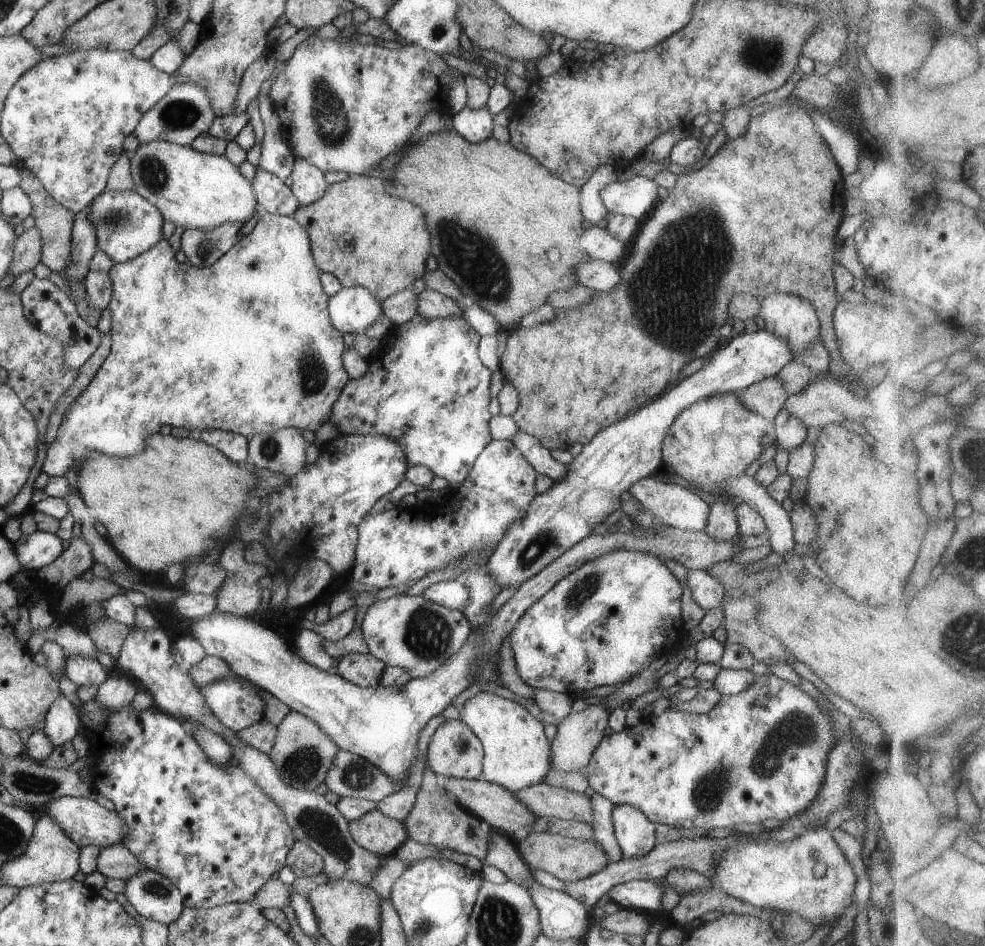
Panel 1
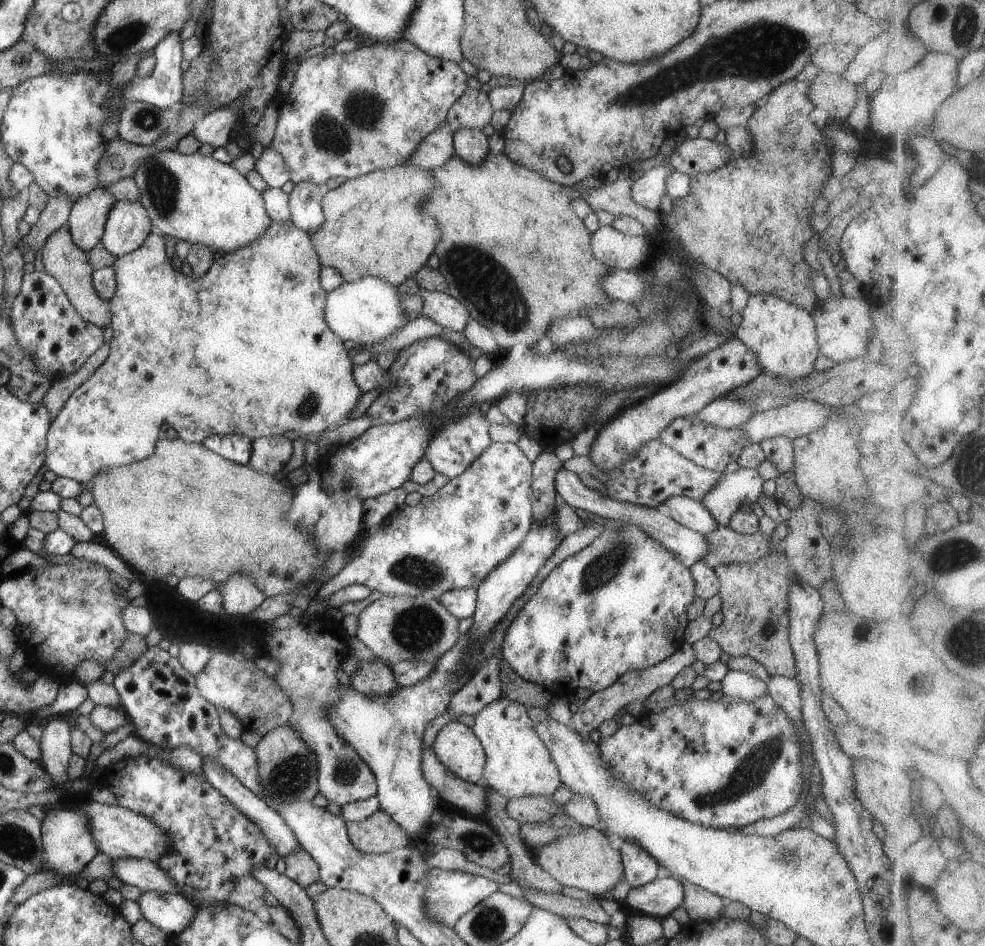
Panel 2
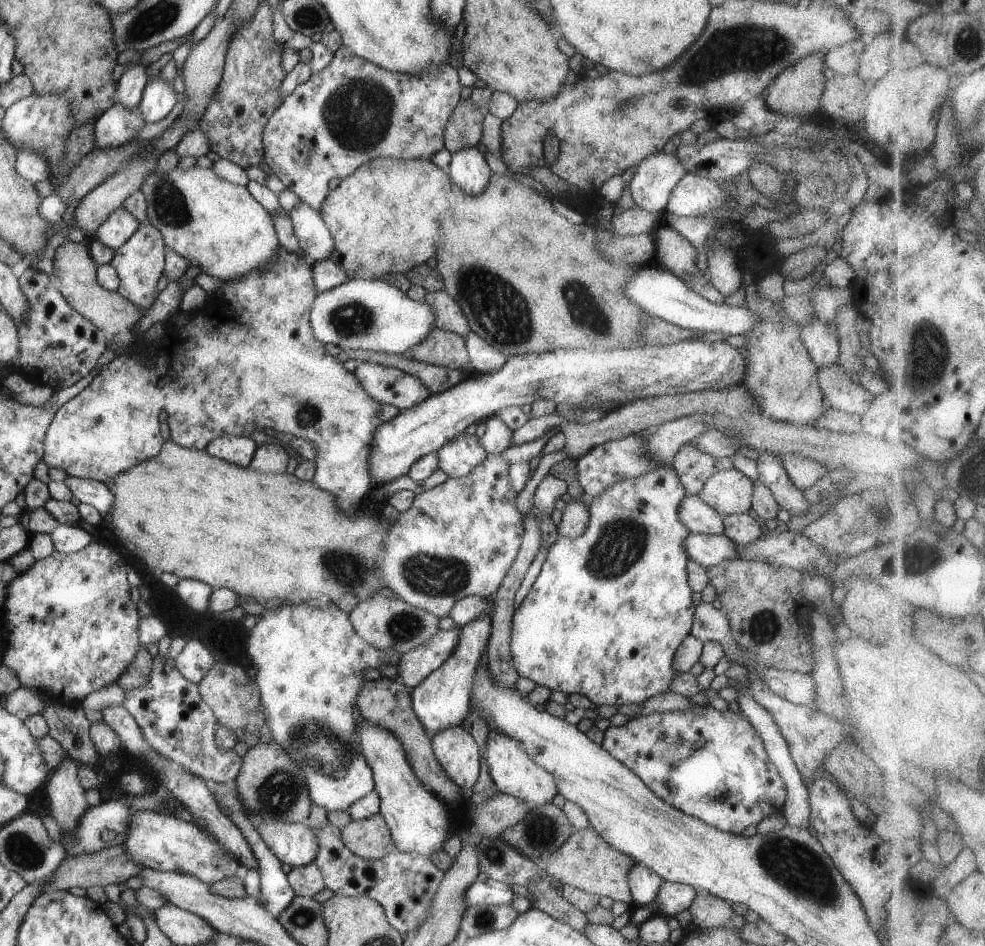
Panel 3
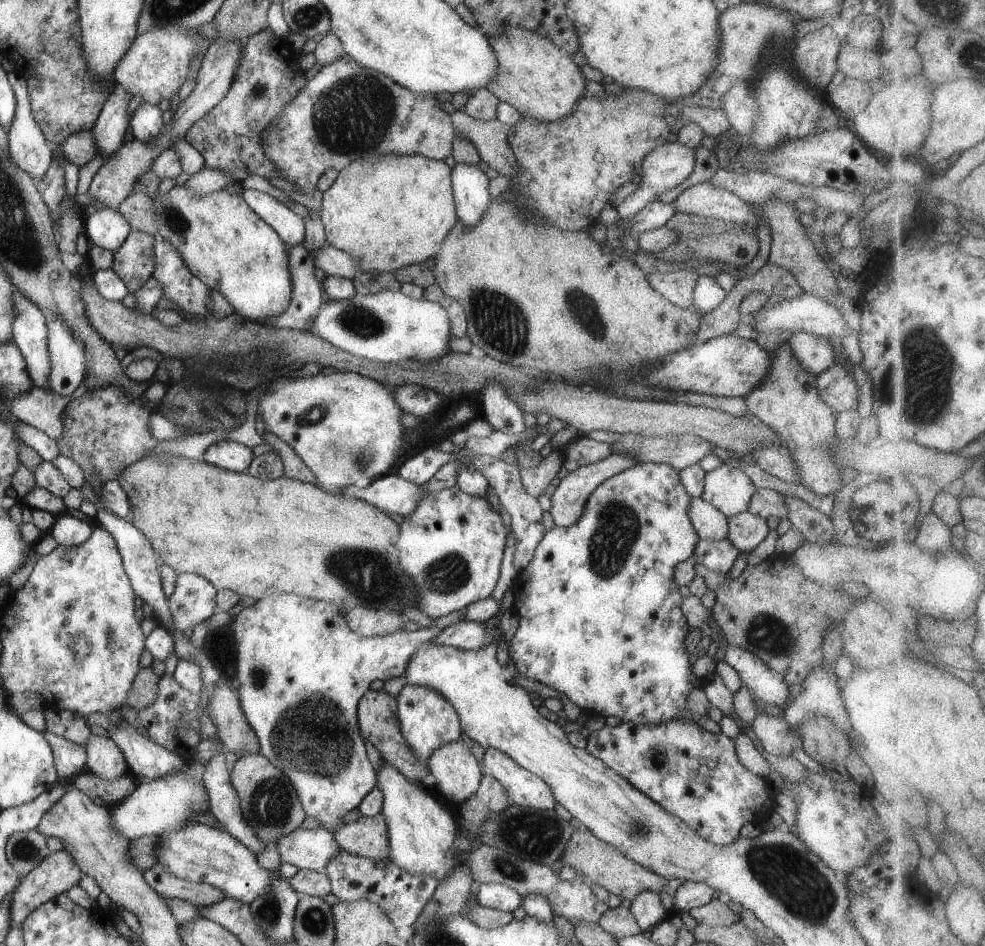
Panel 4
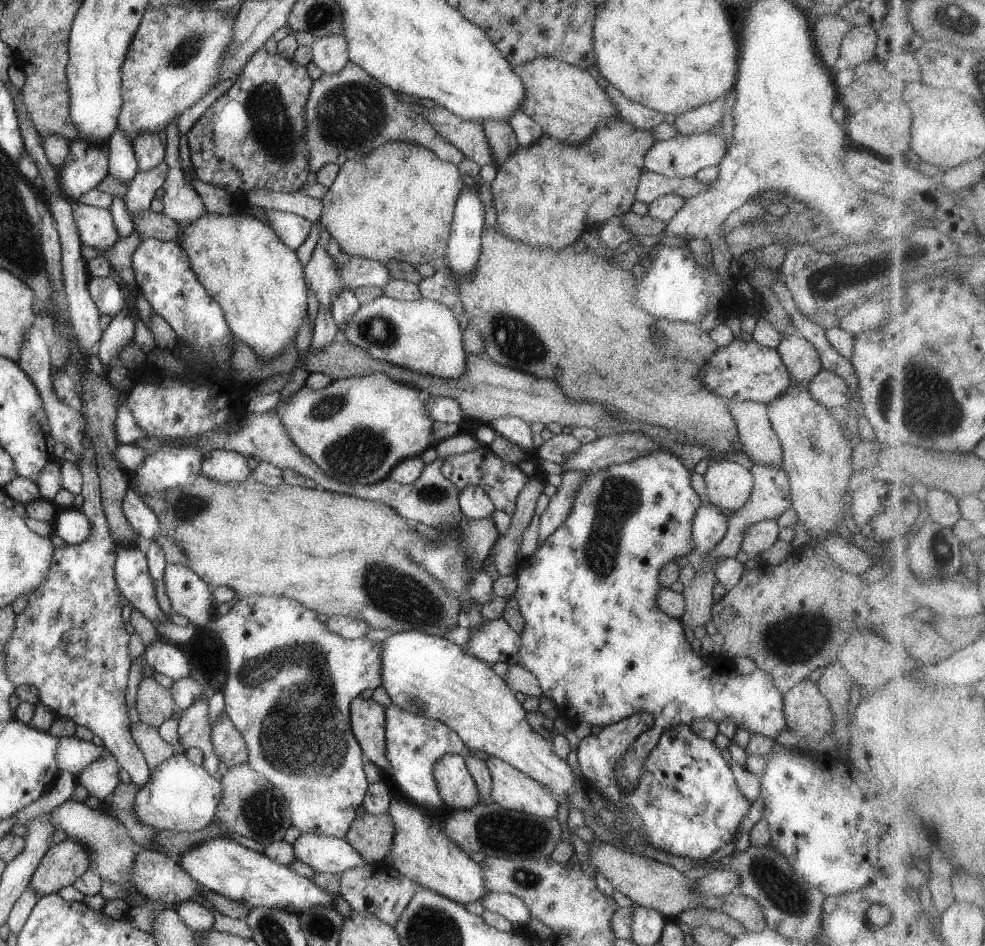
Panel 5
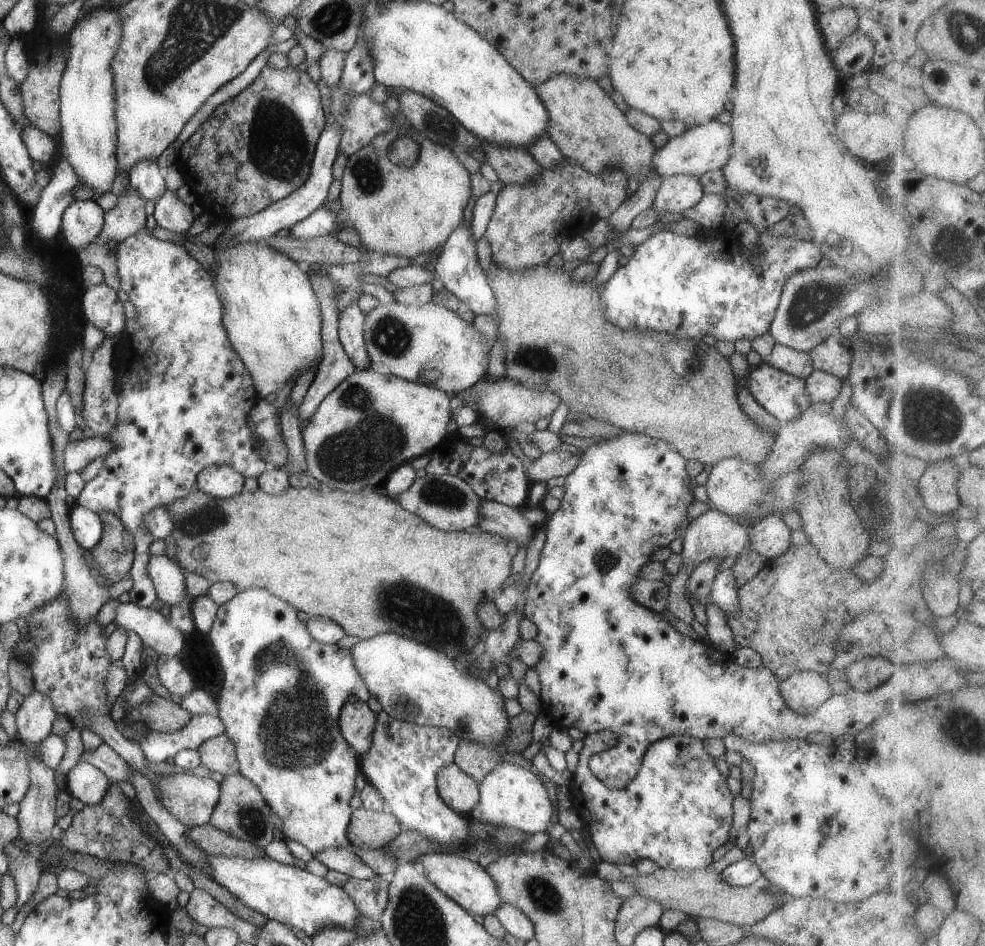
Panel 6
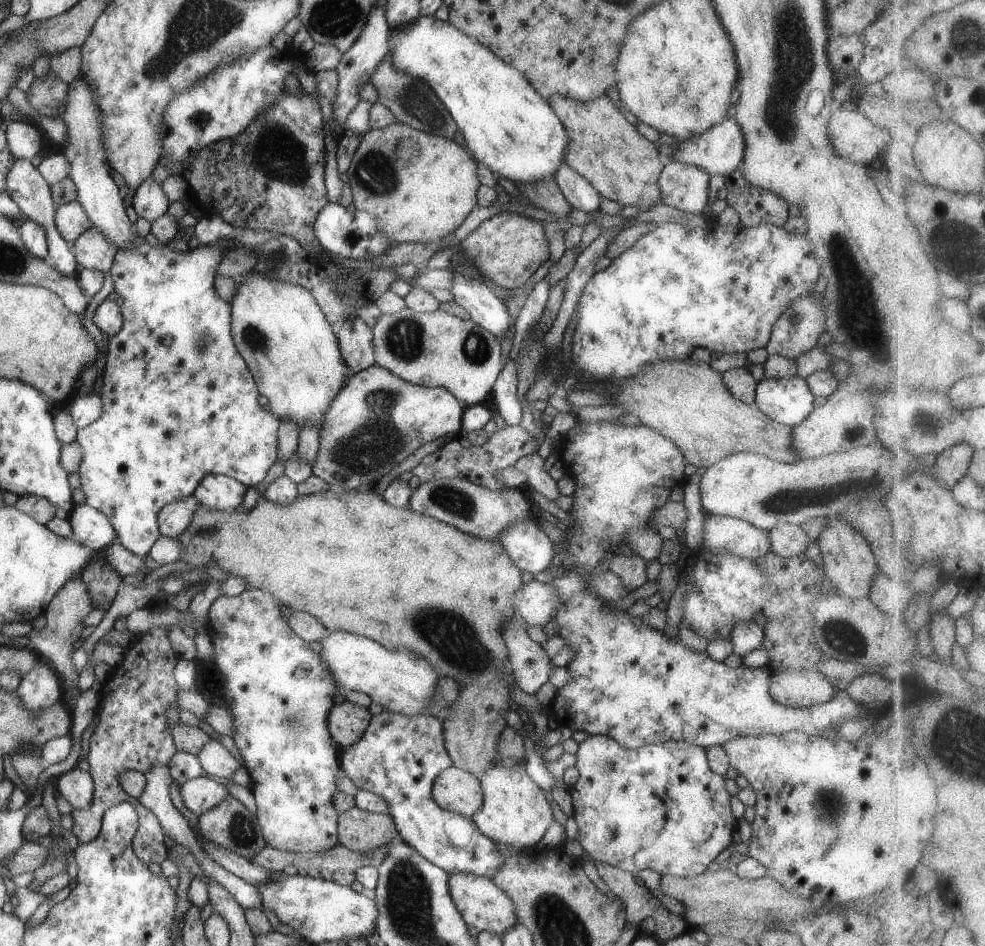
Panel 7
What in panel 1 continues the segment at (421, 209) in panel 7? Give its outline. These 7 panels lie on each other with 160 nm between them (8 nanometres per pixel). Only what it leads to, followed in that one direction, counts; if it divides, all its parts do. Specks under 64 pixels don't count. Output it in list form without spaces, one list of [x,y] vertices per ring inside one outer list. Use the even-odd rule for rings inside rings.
[[[350,175],[342,182],[329,185],[324,196],[315,203],[299,205],[292,216],[309,234],[312,256],[322,273],[333,274],[343,287],[367,288],[379,301],[410,289],[427,271],[425,264],[430,254],[430,236],[426,224],[422,224],[422,216],[414,212],[414,204],[406,208],[398,196],[390,196],[386,192],[388,186],[388,182],[375,177]]]

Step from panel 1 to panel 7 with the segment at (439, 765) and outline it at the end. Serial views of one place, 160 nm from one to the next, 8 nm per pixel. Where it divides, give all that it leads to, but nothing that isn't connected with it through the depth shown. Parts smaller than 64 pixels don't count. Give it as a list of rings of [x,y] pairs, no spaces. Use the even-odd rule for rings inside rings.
[[[454,765],[436,776],[432,794],[443,809],[470,818],[480,810],[484,798],[479,778]]]

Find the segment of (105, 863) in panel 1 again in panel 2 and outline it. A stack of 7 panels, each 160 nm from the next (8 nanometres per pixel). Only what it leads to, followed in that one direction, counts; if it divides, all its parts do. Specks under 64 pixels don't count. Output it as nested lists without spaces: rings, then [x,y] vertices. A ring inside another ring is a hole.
[[[118,858],[112,861],[112,872],[114,877],[118,878],[123,884],[136,886],[143,892],[178,892],[182,894],[180,886],[158,866],[150,860],[140,860],[140,858]]]

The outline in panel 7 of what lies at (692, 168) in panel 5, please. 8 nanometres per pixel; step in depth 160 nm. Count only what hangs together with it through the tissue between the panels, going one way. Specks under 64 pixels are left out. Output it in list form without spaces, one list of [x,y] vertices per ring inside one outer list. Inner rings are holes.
[[[725,118],[702,134],[680,141],[679,148],[669,159],[685,165],[692,165],[706,171],[710,176],[720,174],[728,176],[738,170],[739,164],[744,158],[746,143],[740,125],[734,120]]]

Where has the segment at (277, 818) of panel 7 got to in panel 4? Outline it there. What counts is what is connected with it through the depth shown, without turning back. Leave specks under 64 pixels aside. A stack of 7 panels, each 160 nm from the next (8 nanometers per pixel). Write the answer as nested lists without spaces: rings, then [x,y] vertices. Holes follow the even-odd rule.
[[[280,594],[280,595],[268,595],[263,596],[260,600],[248,607],[244,608],[236,618],[234,618],[234,642],[236,648],[238,648],[238,658],[236,662],[236,692],[238,692],[238,700],[240,700],[240,708],[246,716],[246,722],[250,724],[250,728],[254,730],[256,738],[258,738],[258,746],[260,746],[260,754],[270,762],[274,764],[277,770],[280,772],[283,780],[287,780],[295,790],[295,794],[298,796],[306,816],[319,822],[320,827],[329,830],[330,832],[336,832],[343,823],[343,817],[358,808],[358,806],[364,800],[364,796],[367,796],[378,784],[377,772],[372,766],[372,762],[368,760],[366,746],[364,740],[359,731],[357,724],[357,705],[362,699],[362,696],[369,690],[369,686],[375,680],[381,680],[386,682],[390,679],[400,677],[406,672],[406,664],[410,662],[410,656],[414,654],[415,649],[418,648],[418,644],[431,640],[434,636],[439,636],[448,626],[464,620],[464,612],[466,608],[458,610],[458,612],[452,612],[447,616],[442,616],[440,619],[436,619],[436,622],[430,626],[430,628],[419,629],[415,632],[394,632],[386,634],[385,636],[378,637],[360,637],[358,634],[354,634],[350,630],[346,620],[340,610],[330,604],[330,602],[324,602],[320,600],[308,599],[297,596],[296,594]]]

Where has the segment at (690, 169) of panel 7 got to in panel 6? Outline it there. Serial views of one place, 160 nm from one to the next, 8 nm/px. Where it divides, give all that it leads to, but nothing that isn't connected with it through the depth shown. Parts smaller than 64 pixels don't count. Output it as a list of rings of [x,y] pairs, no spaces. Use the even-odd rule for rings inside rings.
[[[696,175],[667,176],[655,194],[652,207],[658,212],[665,212],[668,218],[681,217],[685,210],[698,204],[703,195]]]

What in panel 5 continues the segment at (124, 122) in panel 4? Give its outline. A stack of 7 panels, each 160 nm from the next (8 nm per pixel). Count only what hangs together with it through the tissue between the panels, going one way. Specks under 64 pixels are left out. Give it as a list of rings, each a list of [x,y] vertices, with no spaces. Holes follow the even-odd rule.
[[[82,137],[72,141],[70,147],[71,154],[59,176],[63,194],[72,202],[108,176],[109,151],[107,145],[93,145]]]

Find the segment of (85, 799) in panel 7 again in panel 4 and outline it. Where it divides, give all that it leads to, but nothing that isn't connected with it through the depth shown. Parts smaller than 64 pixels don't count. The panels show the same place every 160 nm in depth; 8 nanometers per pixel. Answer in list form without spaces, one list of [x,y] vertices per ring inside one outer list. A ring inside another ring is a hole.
[[[91,735],[85,748],[87,762],[84,764],[84,770],[90,774],[102,780],[114,780],[124,776],[129,770],[120,748],[113,739]]]

